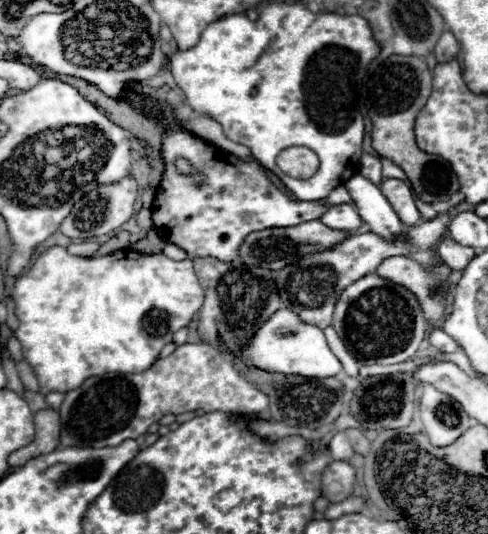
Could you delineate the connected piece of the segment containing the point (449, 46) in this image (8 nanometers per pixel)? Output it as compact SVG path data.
M446 30L446 32L440 36L440 40L438 40L436 46L434 46L434 54L436 54L438 62L456 58L456 54L458 54L458 40L454 38L452 32Z

